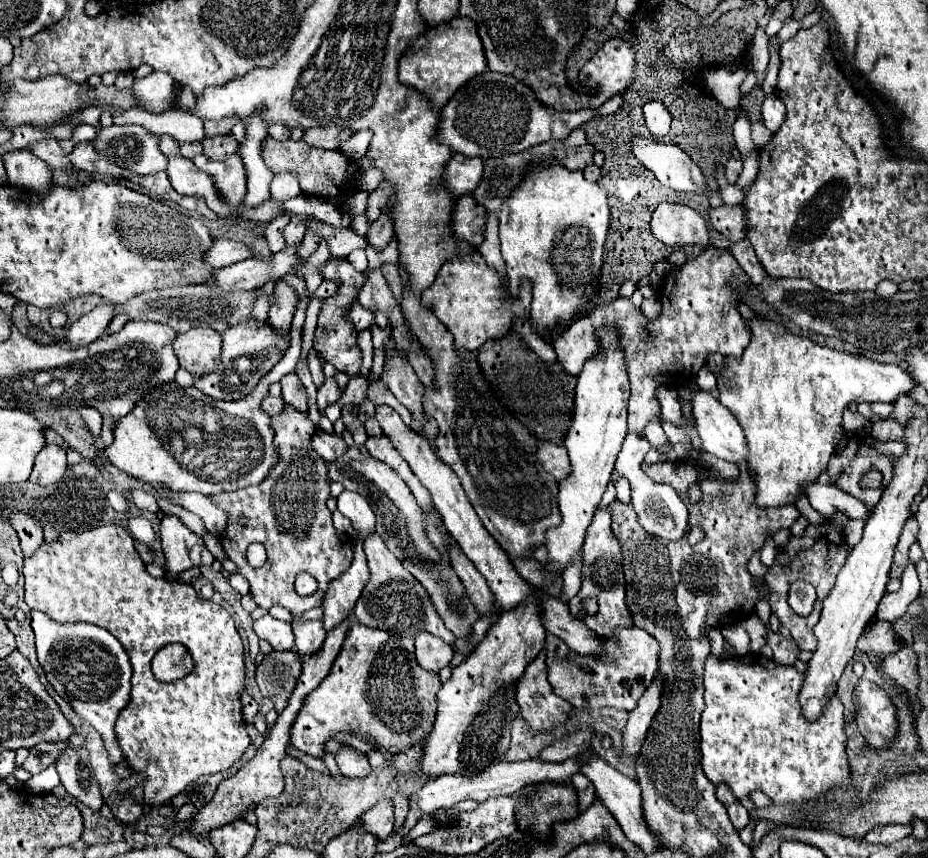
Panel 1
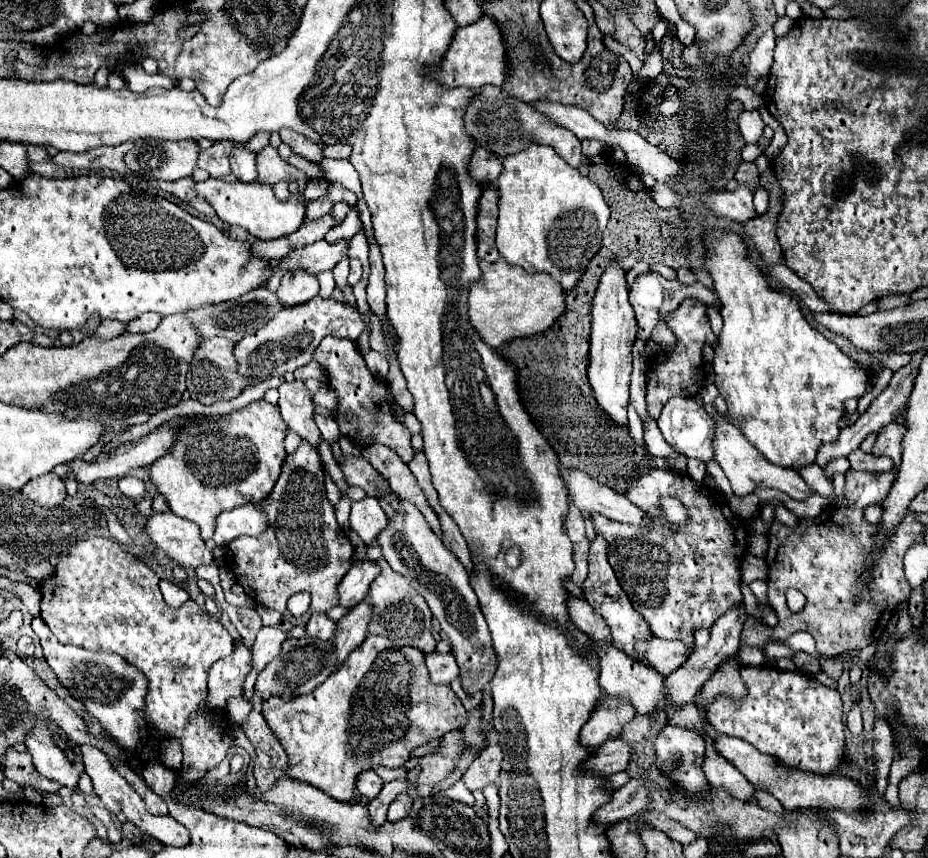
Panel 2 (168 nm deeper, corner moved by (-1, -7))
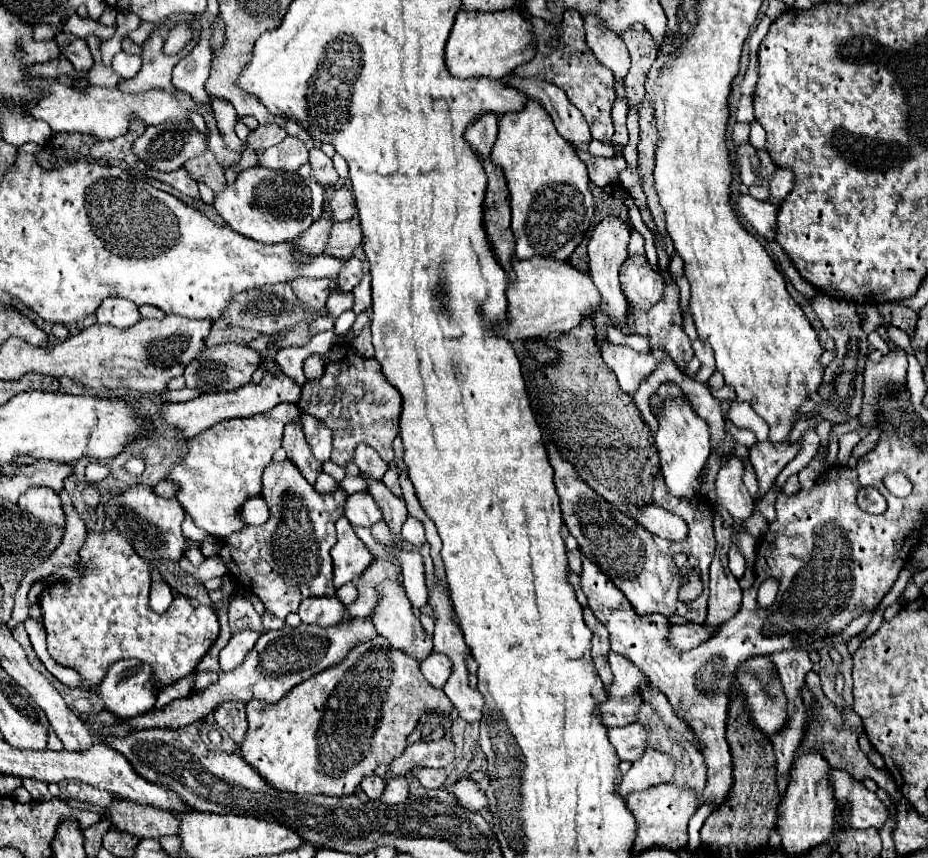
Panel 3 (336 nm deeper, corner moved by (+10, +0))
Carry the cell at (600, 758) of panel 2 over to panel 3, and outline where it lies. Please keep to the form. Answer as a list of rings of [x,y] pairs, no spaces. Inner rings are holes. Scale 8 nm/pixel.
[[[630,723],[626,727],[608,729],[608,739],[614,745],[620,761],[636,761],[644,753],[646,731],[640,723]]]

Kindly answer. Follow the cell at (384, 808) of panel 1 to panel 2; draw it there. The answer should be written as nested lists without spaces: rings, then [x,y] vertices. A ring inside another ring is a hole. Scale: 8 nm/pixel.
[[[399,794],[399,796],[391,802],[391,806],[389,806],[387,820],[401,820],[401,818],[409,812],[411,802],[413,802],[411,796],[407,796],[407,794]]]

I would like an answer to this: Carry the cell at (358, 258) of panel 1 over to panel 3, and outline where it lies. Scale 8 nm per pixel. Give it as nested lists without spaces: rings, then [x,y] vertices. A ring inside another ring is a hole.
[[[350,257],[344,261],[340,273],[338,273],[338,285],[342,291],[352,291],[362,279],[362,263],[356,257]]]

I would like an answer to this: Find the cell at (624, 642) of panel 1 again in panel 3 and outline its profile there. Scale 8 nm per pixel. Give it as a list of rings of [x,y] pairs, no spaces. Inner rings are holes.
[[[684,623],[684,625],[670,625],[668,643],[678,651],[690,651],[710,639],[712,635],[706,631],[704,625],[698,623]]]

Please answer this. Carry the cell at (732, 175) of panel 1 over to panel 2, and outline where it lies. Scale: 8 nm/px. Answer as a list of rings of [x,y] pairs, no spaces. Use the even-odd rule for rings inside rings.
[[[743,162],[739,164],[737,172],[735,172],[735,180],[739,184],[751,184],[751,186],[759,186],[759,170],[755,166],[755,162]]]

